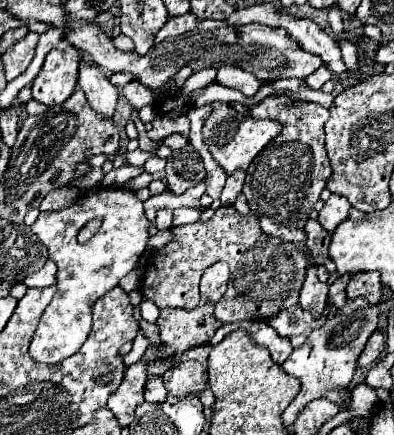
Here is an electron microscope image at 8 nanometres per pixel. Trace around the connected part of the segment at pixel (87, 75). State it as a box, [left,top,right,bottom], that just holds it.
[77,63,119,119]

